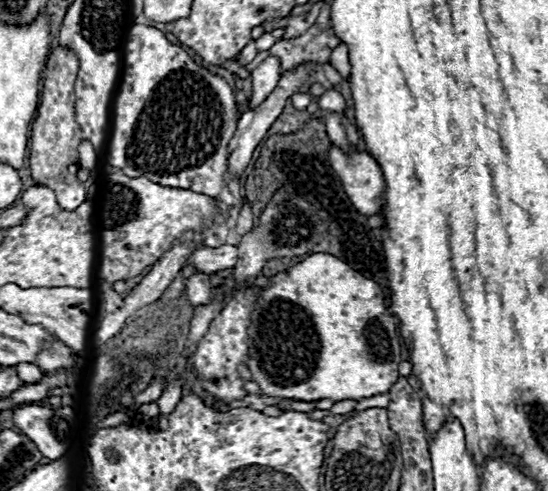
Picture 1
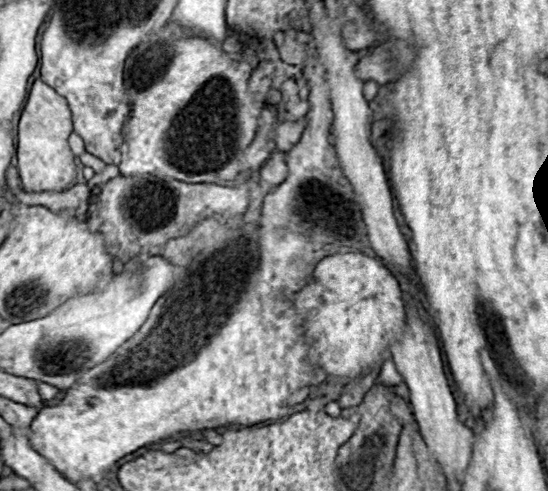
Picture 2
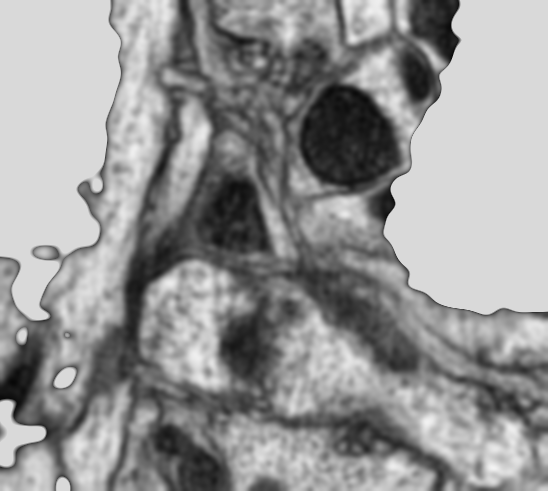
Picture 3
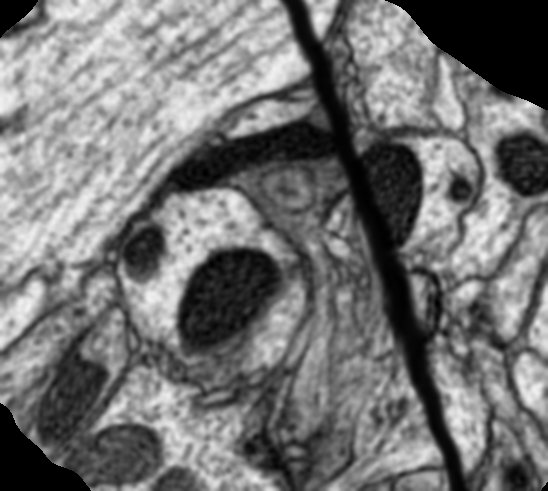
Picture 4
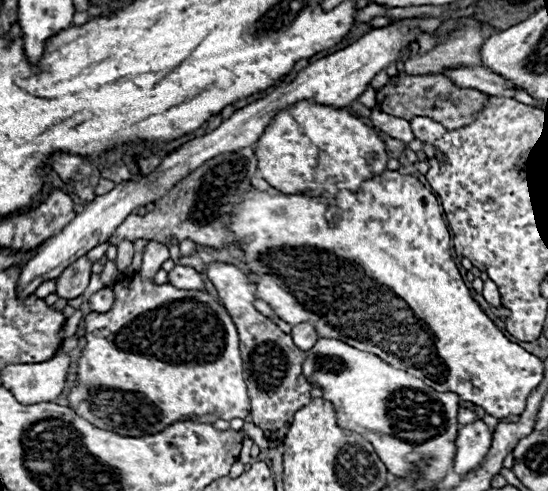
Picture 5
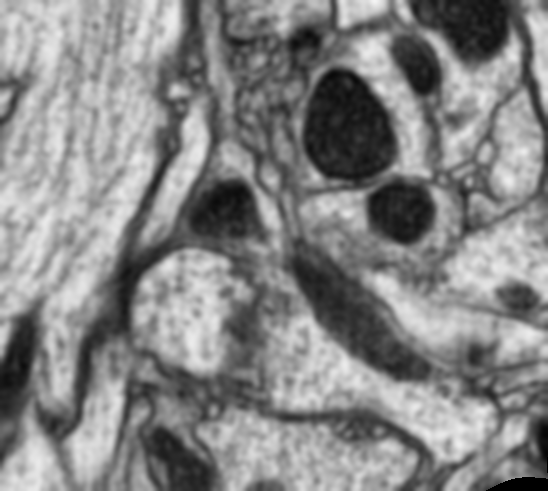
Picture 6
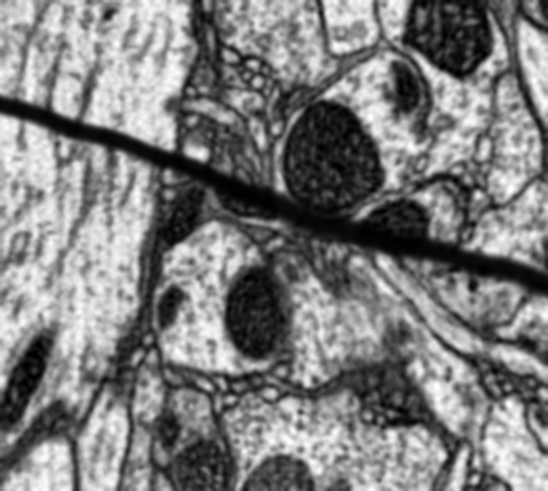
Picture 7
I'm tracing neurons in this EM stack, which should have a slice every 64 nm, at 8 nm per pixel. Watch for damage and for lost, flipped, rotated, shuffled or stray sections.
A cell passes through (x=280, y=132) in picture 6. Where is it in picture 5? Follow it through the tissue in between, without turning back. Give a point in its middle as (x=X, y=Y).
(x=185, y=278)

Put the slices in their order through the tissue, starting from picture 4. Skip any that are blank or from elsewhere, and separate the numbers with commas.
4, 1, 7, 3, 6, 2, 5

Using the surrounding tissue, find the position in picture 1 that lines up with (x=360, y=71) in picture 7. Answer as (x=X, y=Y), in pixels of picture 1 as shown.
(x=161, y=40)

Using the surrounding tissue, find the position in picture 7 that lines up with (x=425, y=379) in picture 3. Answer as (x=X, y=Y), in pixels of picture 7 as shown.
(x=434, y=354)

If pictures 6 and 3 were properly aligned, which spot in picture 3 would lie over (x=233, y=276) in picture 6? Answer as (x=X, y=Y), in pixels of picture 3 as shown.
(x=231, y=294)

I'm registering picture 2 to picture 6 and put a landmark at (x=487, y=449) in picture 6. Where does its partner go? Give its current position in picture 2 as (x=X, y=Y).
(x=42, y=467)

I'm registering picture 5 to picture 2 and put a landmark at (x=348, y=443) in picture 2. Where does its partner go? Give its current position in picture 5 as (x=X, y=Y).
(x=442, y=123)

